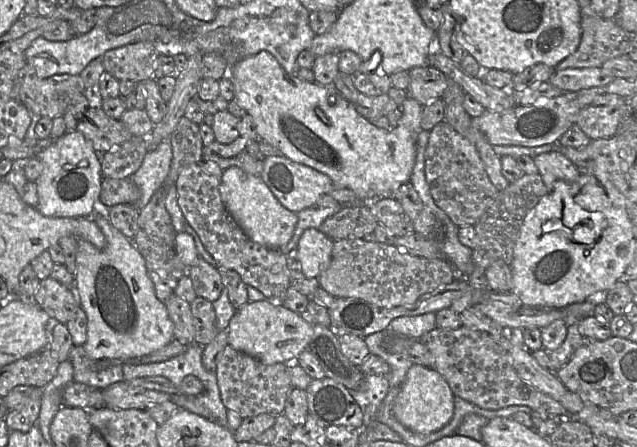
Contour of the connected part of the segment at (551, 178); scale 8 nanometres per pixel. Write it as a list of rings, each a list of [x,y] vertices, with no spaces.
[[[559,150],[539,154],[533,159],[549,192],[557,180],[573,183],[585,173]]]

